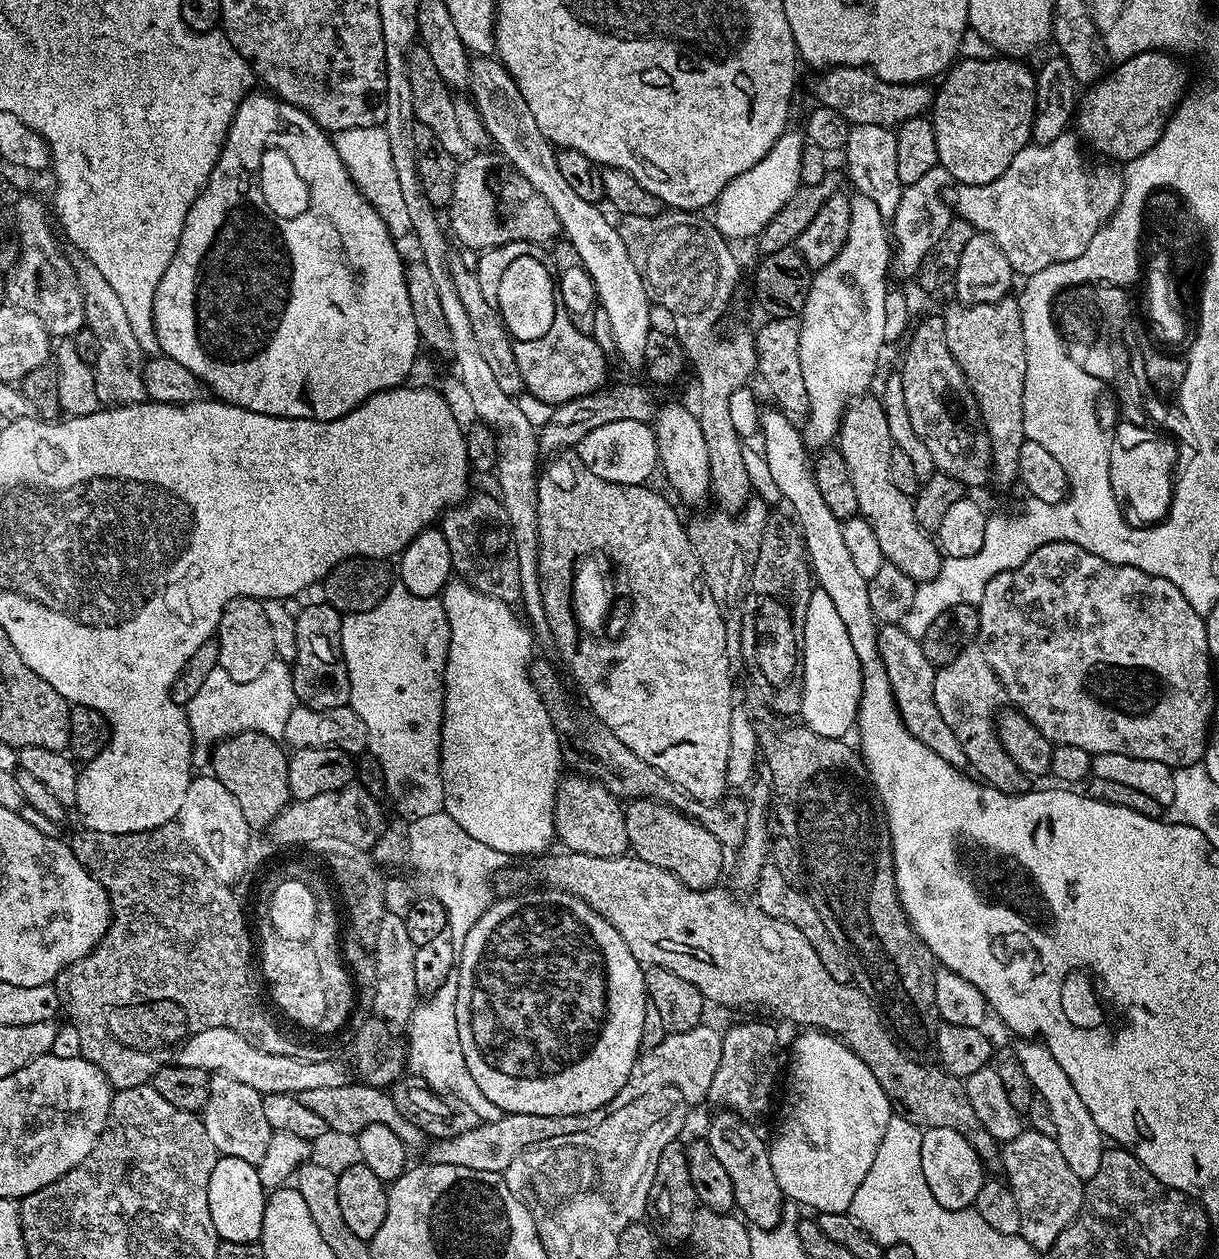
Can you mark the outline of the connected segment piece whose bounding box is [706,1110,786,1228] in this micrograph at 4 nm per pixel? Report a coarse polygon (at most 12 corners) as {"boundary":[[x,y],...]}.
{"boundary":[[720,1110],[706,1139],[734,1186],[739,1215],[777,1228],[786,1197],[769,1145]]}

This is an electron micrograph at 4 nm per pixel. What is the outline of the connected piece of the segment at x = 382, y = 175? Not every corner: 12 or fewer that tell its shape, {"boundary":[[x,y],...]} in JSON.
{"boundary":[[383,126],[335,133],[338,158],[393,238],[410,210]]}

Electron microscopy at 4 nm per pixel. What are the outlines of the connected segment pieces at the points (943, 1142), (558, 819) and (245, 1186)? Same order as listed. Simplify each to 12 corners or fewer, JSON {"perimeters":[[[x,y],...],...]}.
{"perimeters":[[[923,1129],[924,1177],[946,1210],[973,1207],[986,1165],[958,1130]],[[600,781],[556,786],[556,840],[567,851],[629,851],[621,801]],[[217,1157],[207,1188],[220,1240],[259,1241],[254,1164]]]}

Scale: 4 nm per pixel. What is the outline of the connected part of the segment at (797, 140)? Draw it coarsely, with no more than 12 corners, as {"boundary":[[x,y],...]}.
{"boundary":[[803,131],[762,162],[714,201],[729,241],[757,237],[800,187]]}

